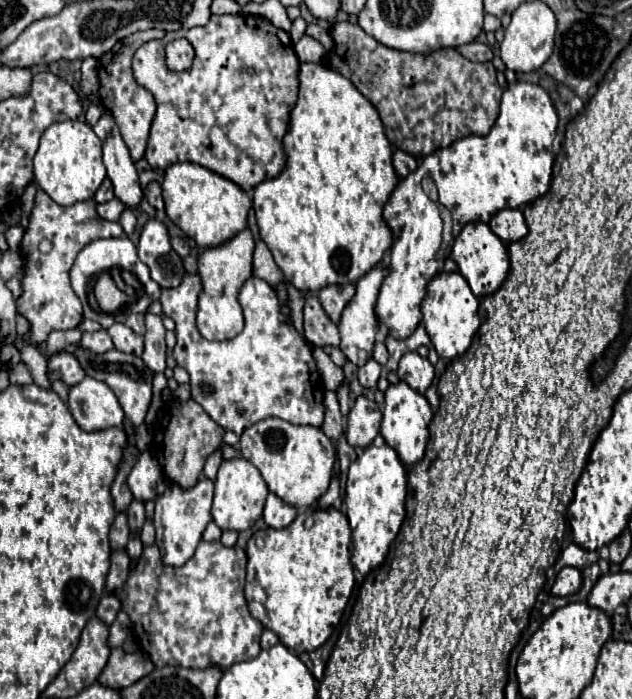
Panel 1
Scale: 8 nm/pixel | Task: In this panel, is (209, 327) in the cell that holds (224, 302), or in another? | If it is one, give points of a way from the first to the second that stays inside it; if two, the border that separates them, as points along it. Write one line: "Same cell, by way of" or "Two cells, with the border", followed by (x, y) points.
Same cell, by way of (218, 318)

